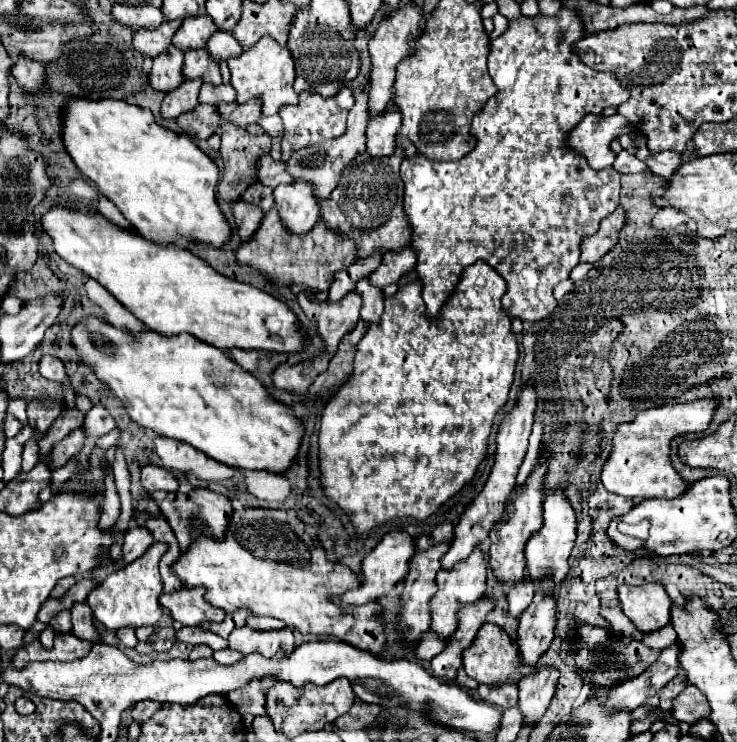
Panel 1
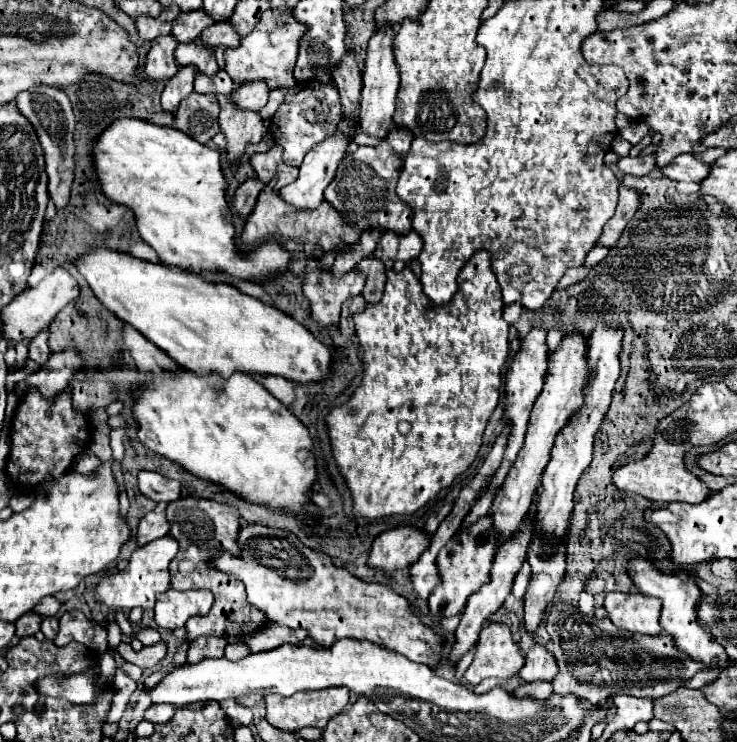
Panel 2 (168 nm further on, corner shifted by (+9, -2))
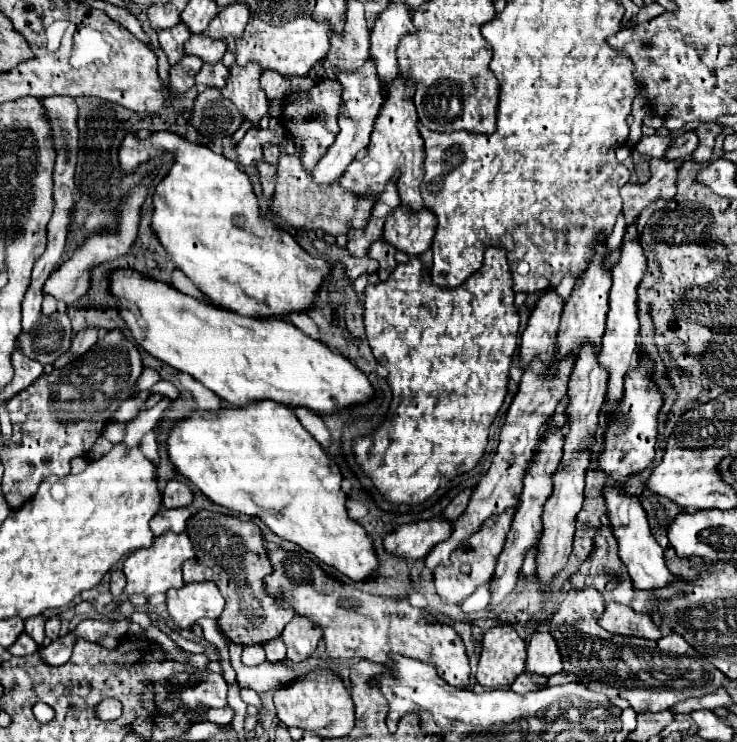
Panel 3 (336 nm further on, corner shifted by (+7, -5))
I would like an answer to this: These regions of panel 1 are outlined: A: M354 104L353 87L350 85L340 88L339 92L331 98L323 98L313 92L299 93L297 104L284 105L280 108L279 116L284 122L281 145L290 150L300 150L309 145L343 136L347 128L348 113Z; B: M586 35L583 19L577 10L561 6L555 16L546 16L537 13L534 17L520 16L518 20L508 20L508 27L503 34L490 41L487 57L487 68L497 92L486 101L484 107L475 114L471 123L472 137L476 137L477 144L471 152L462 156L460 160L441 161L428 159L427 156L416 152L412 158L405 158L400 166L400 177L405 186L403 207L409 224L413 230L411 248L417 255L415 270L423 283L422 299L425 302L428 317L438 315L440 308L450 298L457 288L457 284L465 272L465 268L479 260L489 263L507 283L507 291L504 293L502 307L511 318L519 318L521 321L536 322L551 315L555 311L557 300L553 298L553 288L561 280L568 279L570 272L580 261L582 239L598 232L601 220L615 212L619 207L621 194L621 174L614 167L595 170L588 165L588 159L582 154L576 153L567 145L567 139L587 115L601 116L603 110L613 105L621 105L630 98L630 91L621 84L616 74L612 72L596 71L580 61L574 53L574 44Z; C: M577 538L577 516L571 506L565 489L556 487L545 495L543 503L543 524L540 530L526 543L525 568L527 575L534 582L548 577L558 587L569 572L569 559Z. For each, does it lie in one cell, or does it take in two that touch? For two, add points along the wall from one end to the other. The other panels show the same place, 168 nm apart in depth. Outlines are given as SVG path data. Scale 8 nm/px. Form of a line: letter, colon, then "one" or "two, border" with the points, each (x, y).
A: one
B: one
C: one

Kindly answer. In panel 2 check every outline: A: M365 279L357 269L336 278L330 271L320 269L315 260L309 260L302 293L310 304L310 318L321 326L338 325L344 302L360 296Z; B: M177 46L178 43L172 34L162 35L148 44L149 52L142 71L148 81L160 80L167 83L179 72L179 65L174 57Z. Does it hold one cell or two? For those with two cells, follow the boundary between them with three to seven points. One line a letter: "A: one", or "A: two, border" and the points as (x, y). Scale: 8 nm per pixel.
A: one
B: one

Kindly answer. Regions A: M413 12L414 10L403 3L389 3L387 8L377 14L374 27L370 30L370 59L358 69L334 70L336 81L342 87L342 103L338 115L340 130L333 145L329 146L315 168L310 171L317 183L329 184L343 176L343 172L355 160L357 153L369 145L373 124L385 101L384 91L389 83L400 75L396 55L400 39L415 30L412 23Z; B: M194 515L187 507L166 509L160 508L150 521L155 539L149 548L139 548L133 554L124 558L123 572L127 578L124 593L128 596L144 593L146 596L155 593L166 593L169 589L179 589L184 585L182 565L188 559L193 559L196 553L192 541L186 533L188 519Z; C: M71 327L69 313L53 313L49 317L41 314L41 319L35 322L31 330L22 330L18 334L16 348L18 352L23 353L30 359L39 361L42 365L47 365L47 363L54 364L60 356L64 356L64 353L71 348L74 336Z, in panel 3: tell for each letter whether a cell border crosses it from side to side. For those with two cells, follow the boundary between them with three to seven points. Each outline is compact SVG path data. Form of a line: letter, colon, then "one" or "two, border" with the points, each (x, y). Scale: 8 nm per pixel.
A: two, border (371, 57), (377, 74), (383, 91)
B: two, border (185, 532), (178, 533), (168, 530), (155, 538)
C: one

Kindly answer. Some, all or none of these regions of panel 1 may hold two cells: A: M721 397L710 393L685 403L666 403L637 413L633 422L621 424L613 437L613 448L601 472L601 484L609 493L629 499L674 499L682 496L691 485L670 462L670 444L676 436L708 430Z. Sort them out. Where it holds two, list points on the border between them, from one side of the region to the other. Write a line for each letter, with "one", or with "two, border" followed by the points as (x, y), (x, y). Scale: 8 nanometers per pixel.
A: one

